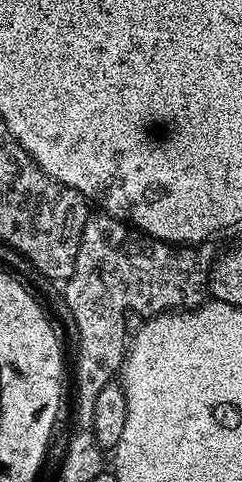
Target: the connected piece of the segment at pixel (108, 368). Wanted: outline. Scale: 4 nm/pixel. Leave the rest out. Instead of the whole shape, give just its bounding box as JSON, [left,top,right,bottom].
[64,213,208,419]

